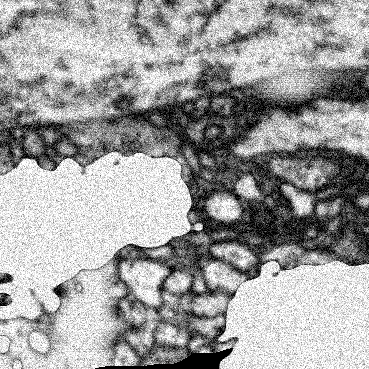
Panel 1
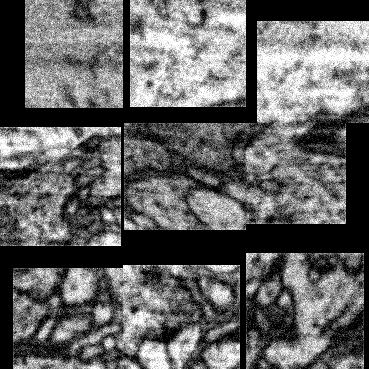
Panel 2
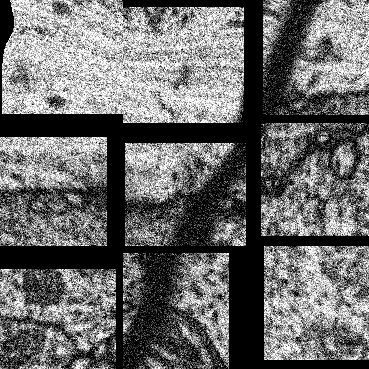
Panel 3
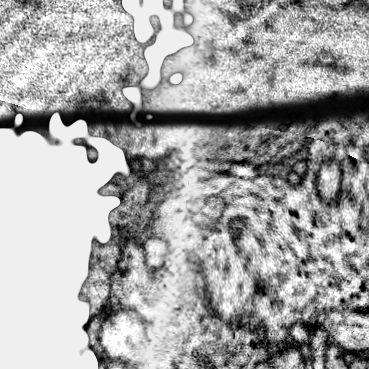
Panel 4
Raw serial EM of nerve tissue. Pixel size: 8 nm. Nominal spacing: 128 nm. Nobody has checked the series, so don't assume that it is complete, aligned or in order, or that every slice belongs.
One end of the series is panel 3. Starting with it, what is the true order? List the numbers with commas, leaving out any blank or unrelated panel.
3, 4, 2, 1

